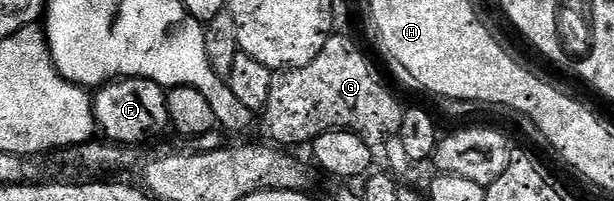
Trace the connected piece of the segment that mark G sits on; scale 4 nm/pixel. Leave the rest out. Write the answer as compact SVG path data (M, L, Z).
M331 35L326 46L308 63L299 69L284 69L274 73L272 91L268 91L268 103L260 111L260 129L267 142L279 147L294 147L313 142L315 137L326 133L330 129L348 129L351 133L358 133L371 147L382 143L386 137L397 134L403 106L398 106L396 98L390 94L388 86L382 82L378 69L358 50L356 42L349 36Z

